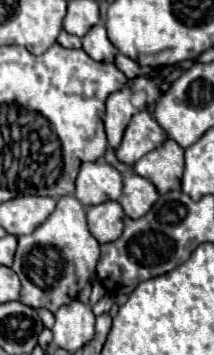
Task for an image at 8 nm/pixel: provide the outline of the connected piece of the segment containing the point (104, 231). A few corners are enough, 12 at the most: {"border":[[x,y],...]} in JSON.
{"border":[[118,201],[90,205],[88,227],[98,243],[118,239],[124,211]]}

